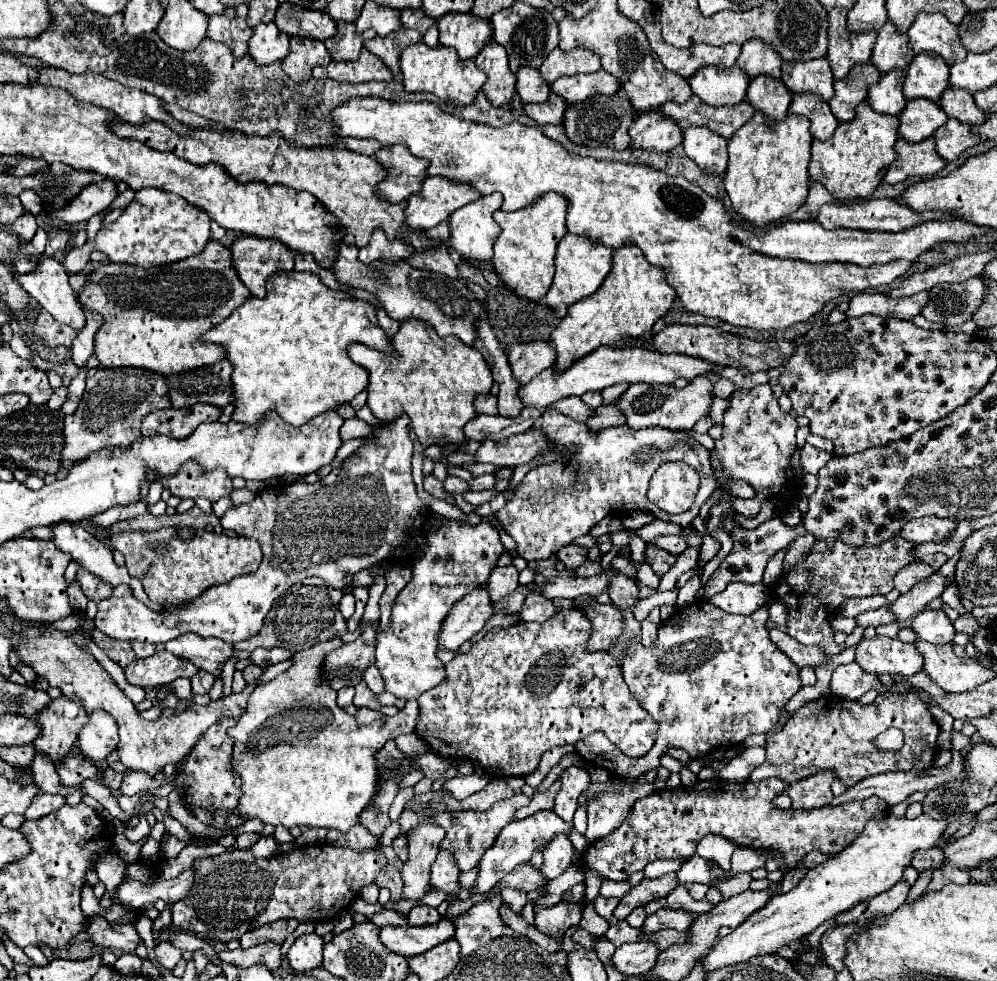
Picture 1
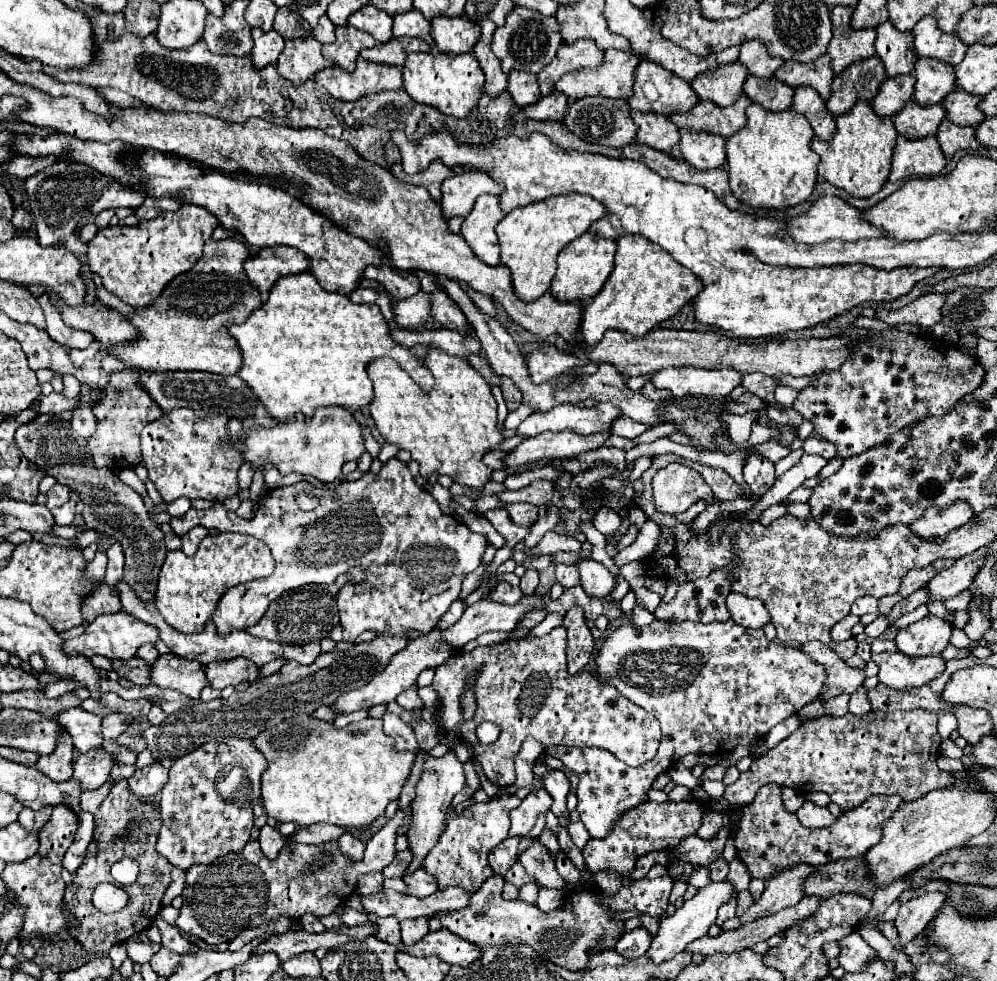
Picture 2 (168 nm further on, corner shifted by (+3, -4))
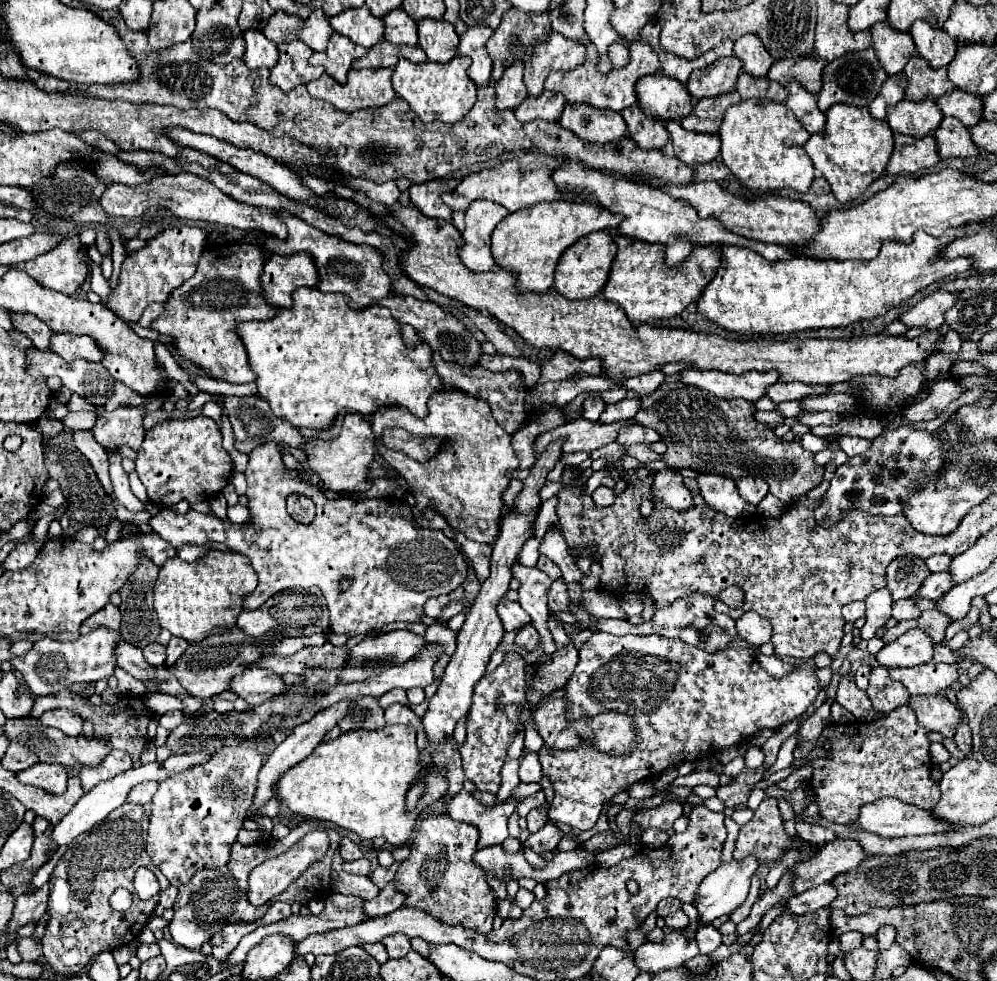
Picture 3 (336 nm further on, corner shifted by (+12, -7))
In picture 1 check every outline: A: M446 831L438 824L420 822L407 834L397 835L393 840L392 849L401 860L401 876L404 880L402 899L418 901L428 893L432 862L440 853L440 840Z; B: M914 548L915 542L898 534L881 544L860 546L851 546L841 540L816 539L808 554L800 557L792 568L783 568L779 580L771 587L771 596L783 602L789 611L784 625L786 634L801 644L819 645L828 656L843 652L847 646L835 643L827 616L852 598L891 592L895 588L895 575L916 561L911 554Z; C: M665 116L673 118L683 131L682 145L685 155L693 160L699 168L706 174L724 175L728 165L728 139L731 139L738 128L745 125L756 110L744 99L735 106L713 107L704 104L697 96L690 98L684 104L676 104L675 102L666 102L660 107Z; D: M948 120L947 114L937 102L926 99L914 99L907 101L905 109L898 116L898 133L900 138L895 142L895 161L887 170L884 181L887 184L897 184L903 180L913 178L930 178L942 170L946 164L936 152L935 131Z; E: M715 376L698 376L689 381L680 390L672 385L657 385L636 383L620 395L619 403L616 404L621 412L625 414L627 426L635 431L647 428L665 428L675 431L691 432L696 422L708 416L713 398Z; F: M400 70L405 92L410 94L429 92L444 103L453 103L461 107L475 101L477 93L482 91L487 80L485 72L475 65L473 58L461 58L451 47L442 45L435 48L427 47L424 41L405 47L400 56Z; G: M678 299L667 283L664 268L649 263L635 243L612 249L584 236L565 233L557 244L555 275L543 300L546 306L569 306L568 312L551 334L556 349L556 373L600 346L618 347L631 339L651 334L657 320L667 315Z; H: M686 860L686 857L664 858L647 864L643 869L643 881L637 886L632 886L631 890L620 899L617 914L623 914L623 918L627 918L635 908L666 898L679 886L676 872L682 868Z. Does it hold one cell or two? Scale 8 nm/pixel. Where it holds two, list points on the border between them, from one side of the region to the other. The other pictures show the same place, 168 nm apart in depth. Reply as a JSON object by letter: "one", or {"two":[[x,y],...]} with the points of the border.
{"A":{"two":[[406,834],[407,858],[403,863]]},"B":"one","C":{"two":[[684,131],[689,125],[702,125],[727,139]]},"D":{"two":[[900,137],[914,142],[920,141],[925,137],[933,137]]},"E":"one","F":"one","G":{"two":[[614,249],[610,269],[598,288],[593,293],[575,301],[569,306]]},"H":{"two":[[675,873],[670,872],[657,877],[644,878]]}}

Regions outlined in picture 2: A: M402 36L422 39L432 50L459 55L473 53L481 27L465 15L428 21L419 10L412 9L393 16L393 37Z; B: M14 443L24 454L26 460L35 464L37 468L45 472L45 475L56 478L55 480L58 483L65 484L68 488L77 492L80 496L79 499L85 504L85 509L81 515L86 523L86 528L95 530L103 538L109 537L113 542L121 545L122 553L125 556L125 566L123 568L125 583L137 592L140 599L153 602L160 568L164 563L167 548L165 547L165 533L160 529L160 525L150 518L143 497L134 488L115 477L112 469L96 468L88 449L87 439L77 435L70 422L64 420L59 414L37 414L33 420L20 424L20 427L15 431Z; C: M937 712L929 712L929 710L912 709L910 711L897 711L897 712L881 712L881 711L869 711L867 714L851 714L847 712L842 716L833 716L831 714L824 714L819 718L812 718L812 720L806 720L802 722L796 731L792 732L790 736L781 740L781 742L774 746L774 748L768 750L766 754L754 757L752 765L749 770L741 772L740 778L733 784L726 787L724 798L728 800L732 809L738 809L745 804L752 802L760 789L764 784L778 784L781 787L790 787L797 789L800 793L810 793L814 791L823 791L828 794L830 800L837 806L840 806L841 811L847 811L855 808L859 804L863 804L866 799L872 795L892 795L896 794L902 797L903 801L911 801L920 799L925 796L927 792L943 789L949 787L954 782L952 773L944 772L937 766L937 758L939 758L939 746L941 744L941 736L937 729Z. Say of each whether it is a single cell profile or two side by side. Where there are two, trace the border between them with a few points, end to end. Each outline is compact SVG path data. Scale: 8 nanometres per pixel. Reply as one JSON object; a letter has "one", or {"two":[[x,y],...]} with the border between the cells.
{"A":{"two":[[431,21],[430,33],[435,41],[436,49]]},"B":"one","C":"one"}

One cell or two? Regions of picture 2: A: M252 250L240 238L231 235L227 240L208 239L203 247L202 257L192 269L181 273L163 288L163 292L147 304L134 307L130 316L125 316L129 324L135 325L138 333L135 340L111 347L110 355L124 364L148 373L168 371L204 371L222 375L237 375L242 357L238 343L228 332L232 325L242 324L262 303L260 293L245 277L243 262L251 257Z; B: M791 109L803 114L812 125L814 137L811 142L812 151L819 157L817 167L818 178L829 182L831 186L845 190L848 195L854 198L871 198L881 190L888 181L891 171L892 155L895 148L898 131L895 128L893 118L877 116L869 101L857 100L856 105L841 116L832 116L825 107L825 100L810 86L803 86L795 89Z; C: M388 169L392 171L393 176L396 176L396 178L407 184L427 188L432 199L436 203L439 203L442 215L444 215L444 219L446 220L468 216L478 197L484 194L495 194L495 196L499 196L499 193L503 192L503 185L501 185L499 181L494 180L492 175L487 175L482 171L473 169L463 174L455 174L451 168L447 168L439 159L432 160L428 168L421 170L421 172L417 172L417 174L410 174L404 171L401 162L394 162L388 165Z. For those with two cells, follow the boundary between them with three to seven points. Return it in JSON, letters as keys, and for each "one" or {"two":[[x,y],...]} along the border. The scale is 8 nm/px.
{"A":"one","B":{"two":[[835,117],[835,131],[830,138],[820,139],[814,137]]},"C":{"two":[[455,174],[448,176],[442,181],[439,202]]}}

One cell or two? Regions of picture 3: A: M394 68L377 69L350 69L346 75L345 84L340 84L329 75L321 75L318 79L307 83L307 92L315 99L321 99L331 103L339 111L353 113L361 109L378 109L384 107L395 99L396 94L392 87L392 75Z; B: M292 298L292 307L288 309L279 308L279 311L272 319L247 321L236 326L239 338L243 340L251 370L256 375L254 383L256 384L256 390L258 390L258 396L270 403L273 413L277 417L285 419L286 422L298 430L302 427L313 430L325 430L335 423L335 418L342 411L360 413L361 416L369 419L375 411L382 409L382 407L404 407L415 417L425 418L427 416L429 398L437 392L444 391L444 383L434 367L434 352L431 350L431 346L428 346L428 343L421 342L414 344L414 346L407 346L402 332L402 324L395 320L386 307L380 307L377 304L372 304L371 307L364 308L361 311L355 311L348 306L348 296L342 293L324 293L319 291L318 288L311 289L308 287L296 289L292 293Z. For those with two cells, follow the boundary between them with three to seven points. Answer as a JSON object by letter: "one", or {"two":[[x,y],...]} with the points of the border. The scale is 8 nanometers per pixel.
{"A":"one","B":"one"}

